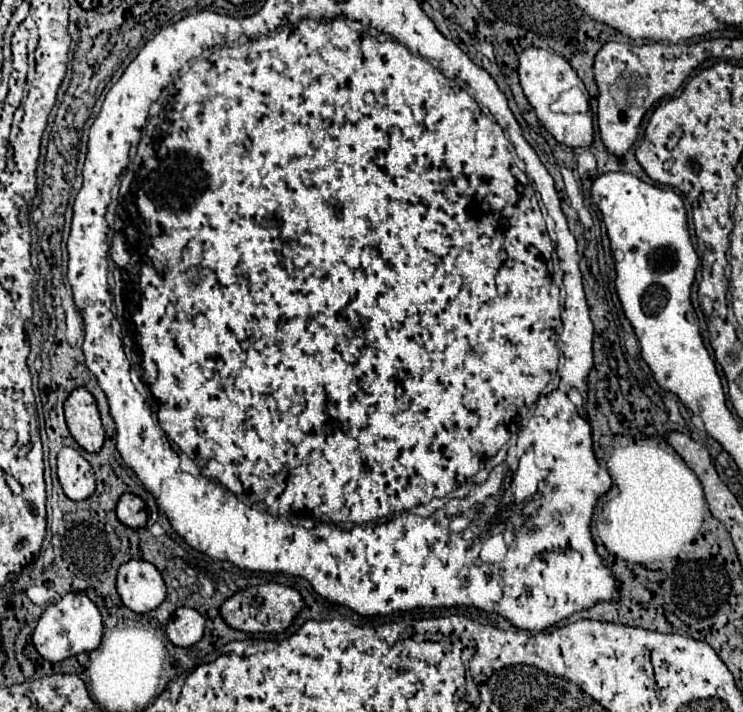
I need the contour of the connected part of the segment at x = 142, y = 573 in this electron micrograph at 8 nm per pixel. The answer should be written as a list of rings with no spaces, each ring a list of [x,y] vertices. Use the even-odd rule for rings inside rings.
[[[131,559],[119,567],[117,591],[121,601],[135,613],[147,613],[165,599],[165,583],[161,573],[143,559]]]

